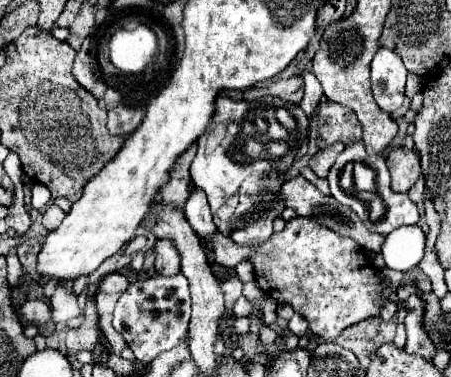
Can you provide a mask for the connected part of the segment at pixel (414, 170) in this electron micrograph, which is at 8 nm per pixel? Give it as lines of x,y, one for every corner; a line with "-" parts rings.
393,147
387,153
387,167
391,173
391,189
399,193
409,191
421,175
421,159
415,149

